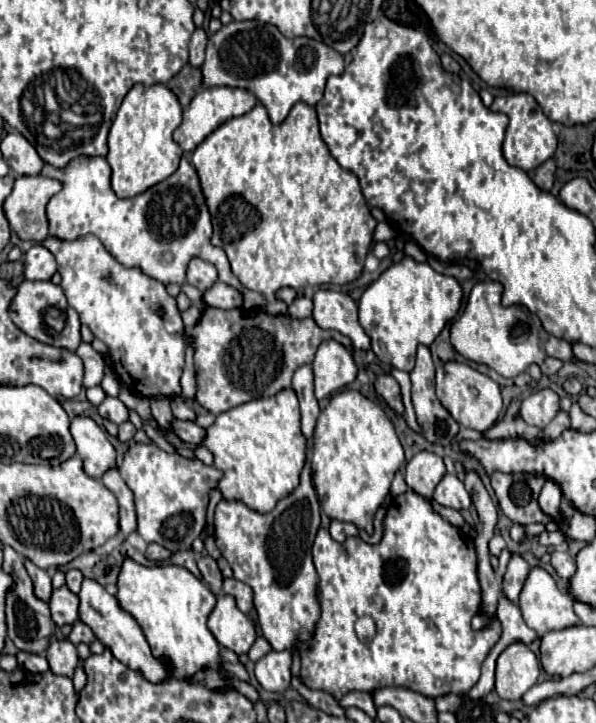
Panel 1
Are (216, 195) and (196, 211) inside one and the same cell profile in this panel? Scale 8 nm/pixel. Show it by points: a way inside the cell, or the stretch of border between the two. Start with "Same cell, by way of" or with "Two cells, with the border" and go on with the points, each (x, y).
Two cells, with the border (189, 155), (192, 164), (197, 170), (207, 207), (212, 217), (214, 227), (213, 245), (225, 250), (231, 271), (239, 279)

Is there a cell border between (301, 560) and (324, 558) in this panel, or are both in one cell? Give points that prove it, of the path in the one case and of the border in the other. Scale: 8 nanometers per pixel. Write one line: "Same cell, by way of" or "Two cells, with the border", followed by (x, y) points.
Two cells, with the border (311, 639), (320, 619), (320, 576), (318, 576), (312, 558), (312, 546), (315, 537), (317, 536), (318, 530), (320, 529)

